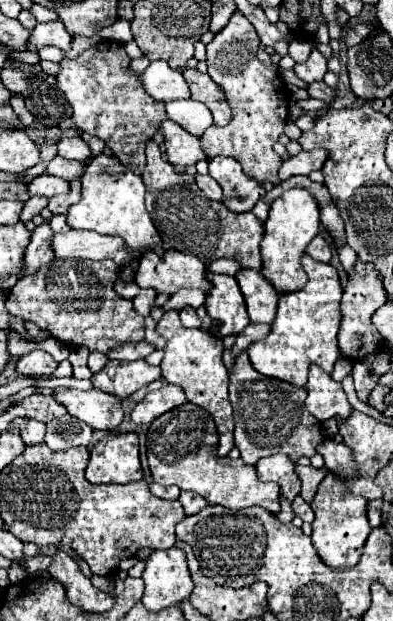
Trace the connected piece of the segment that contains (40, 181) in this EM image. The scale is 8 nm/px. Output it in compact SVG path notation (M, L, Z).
M39 175L29 183L29 197L41 195L41 197L51 199L59 193L69 193L69 183L65 179L51 177L51 175Z

